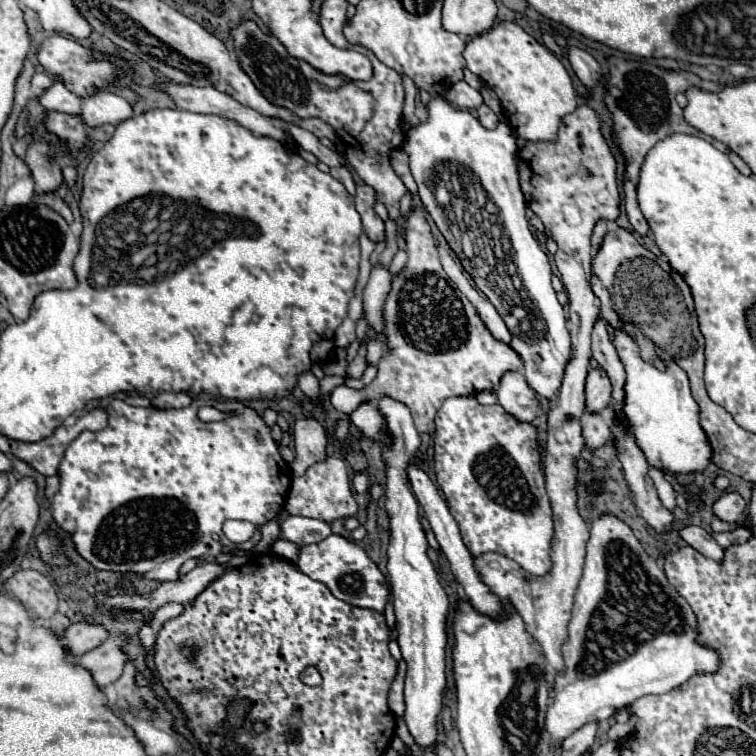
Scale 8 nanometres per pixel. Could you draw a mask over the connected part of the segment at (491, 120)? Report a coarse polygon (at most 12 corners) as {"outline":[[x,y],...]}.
{"outline":[[485,104],[477,110],[477,118],[485,128],[495,128],[499,118]]}

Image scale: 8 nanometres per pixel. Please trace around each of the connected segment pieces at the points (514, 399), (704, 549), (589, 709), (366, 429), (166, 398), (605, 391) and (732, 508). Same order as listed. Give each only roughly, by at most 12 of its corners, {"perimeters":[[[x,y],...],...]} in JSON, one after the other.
{"perimeters":[[[509,372],[497,402],[517,422],[537,418],[539,400],[521,372]],[[683,526],[681,538],[715,562],[723,548],[699,526]],[[591,524],[555,744],[719,654],[631,528]],[[361,404],[349,418],[365,436],[381,442],[381,414]],[[161,392],[151,404],[161,410],[185,408],[191,396],[185,392]],[[589,370],[585,408],[603,412],[611,402],[609,376]],[[723,494],[713,512],[723,522],[741,522],[745,500]]]}

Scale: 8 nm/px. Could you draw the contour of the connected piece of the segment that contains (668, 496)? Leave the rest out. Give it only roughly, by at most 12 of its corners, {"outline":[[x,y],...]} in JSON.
{"outline":[[649,468],[659,500],[667,510],[675,510],[675,490],[663,472]]}

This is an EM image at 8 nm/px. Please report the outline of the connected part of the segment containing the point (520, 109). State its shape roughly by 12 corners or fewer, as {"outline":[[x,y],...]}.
{"outline":[[515,22],[469,40],[467,68],[523,140],[577,108],[563,64]]}

